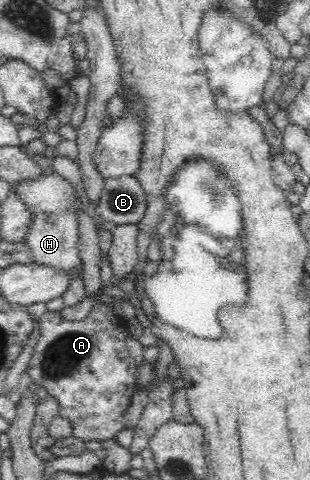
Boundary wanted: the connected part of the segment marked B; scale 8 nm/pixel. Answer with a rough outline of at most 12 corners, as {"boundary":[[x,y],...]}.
{"boundary":[[135,177],[105,178],[96,211],[116,225],[147,207]]}

